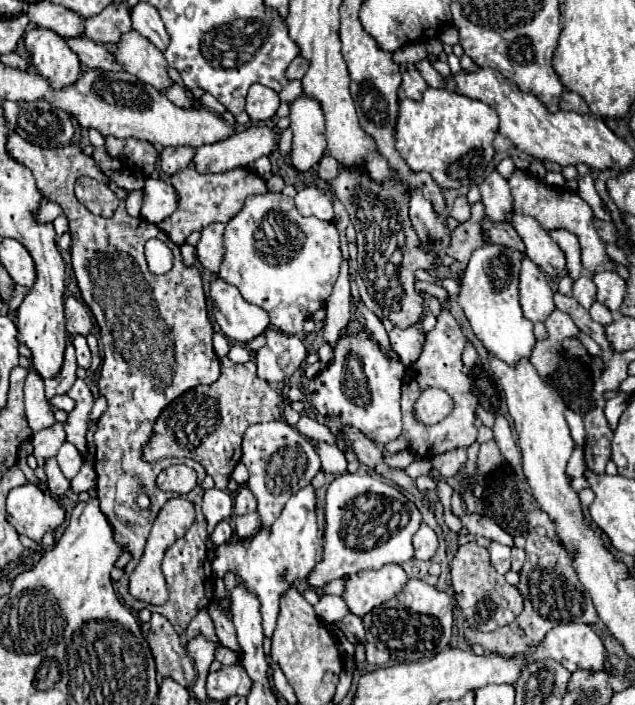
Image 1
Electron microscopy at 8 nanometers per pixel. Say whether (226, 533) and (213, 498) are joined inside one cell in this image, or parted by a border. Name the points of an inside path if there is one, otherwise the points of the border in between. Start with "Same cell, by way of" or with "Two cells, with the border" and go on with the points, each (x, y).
Two cells, with the border (217, 546), (212, 541), (212, 533), (214, 532), (215, 526), (218, 523), (220, 523), (220, 521), (232, 521)

